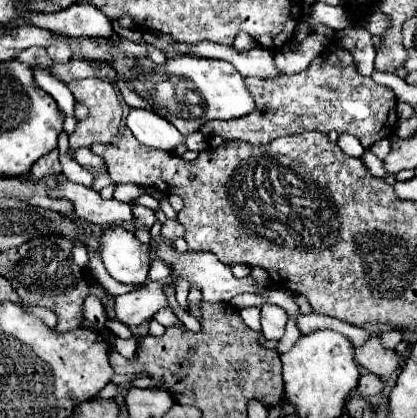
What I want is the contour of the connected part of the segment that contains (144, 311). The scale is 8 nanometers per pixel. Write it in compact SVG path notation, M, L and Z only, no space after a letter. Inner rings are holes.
M148 281L140 291L118 295L114 303L116 319L126 327L134 327L138 323L150 321L160 307L168 307L162 287L164 285L156 281Z

